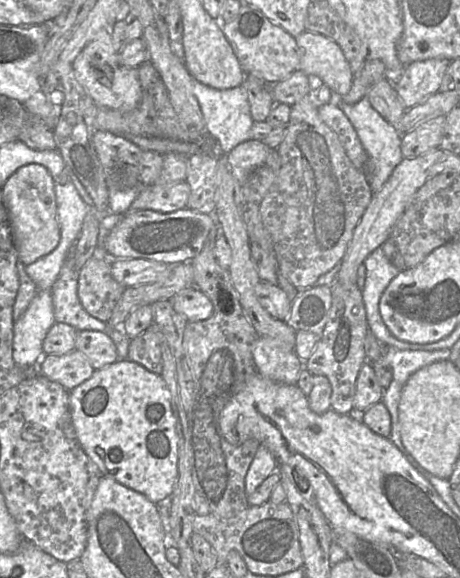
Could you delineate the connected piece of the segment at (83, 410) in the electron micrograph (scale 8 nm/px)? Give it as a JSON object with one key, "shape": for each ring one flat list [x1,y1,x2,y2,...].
{"shape":[[128,359,118,360,102,369,69,392,70,414,77,439,103,476,143,494,158,505,169,500,178,478,178,422,171,406,171,394,159,374]]}

